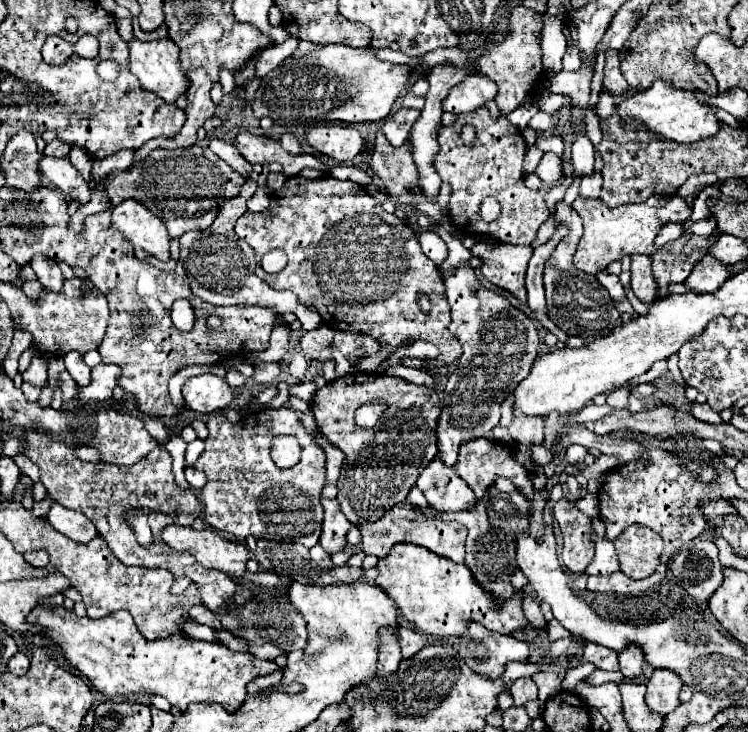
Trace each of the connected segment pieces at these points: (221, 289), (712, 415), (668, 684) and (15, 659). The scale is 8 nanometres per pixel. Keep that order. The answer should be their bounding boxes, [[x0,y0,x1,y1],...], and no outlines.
[[178,196,320,331],[692,404,722,424],[646,670,682,716],[6,652,30,676]]

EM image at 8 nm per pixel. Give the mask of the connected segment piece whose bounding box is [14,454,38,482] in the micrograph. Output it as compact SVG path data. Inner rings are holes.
M18 454L18 456L14 456L14 462L20 468L20 474L28 476L32 482L38 482L38 466L32 460L28 460L26 456Z

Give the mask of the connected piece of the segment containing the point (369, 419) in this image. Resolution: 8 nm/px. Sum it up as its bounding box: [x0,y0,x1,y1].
[354,402,386,428]

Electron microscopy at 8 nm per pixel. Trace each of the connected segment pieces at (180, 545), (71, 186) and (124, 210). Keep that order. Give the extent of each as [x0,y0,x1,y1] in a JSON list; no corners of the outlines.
[[162,526,250,578],[40,158,90,204],[112,198,170,262]]

